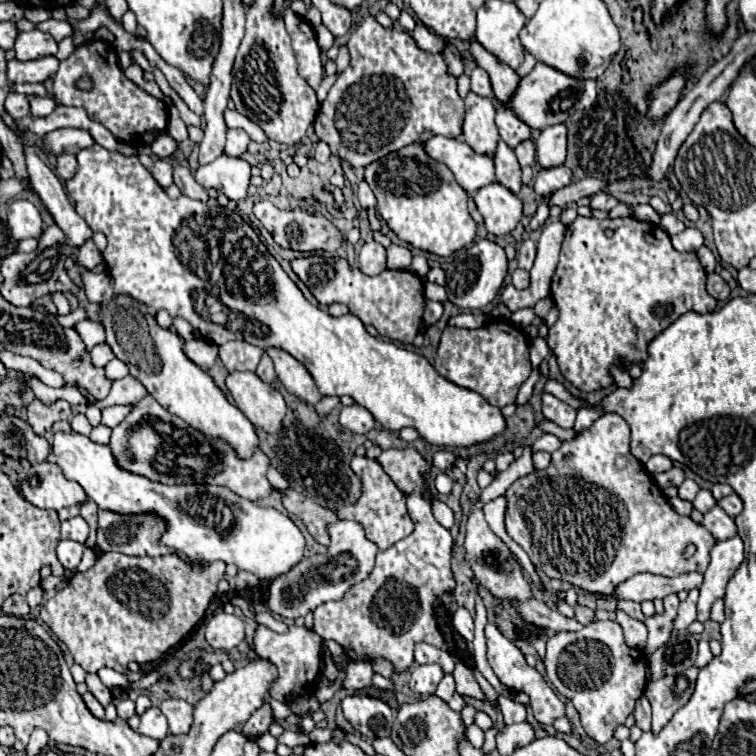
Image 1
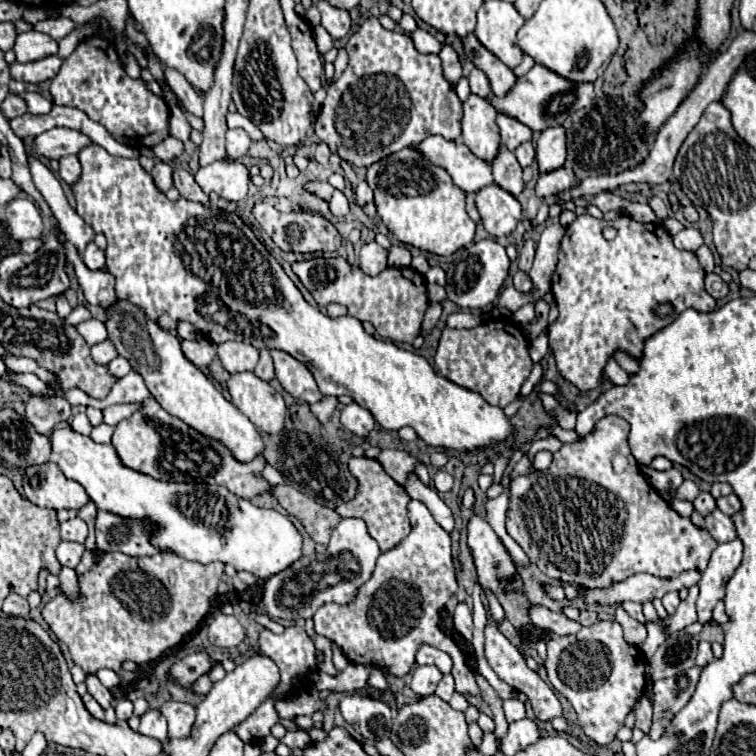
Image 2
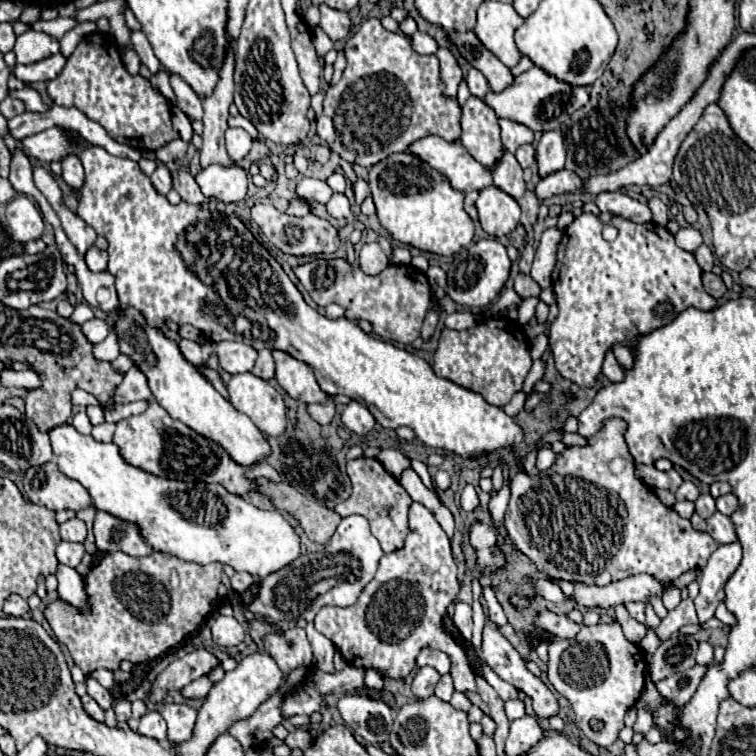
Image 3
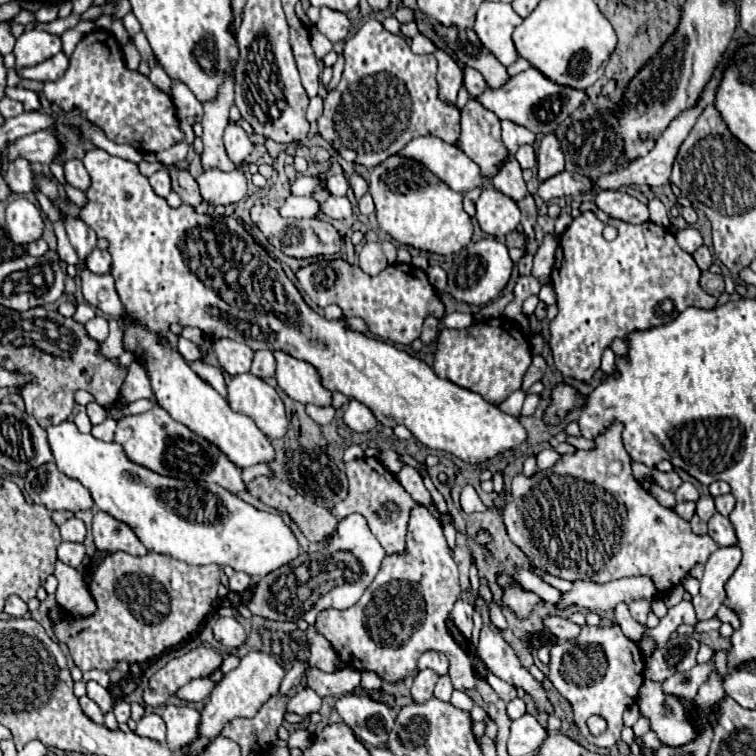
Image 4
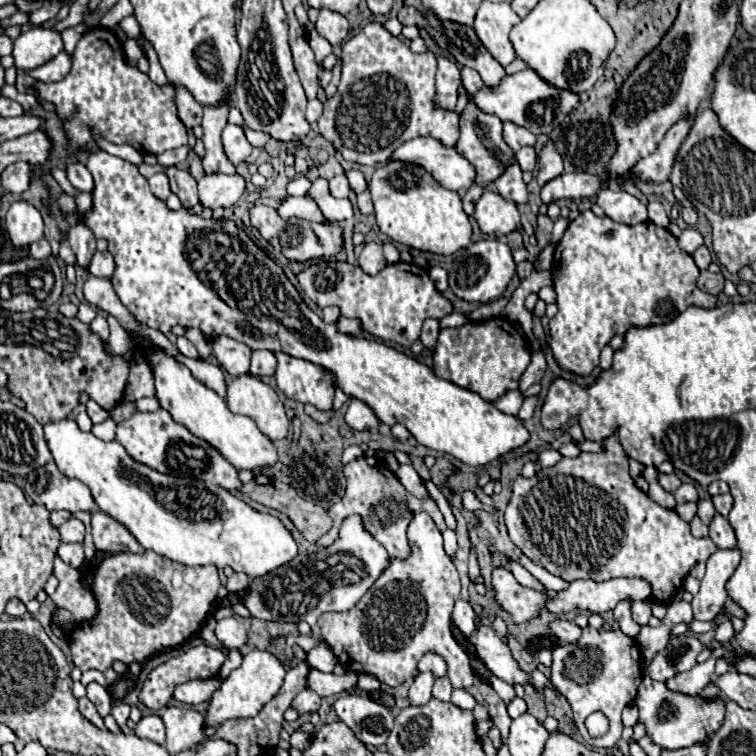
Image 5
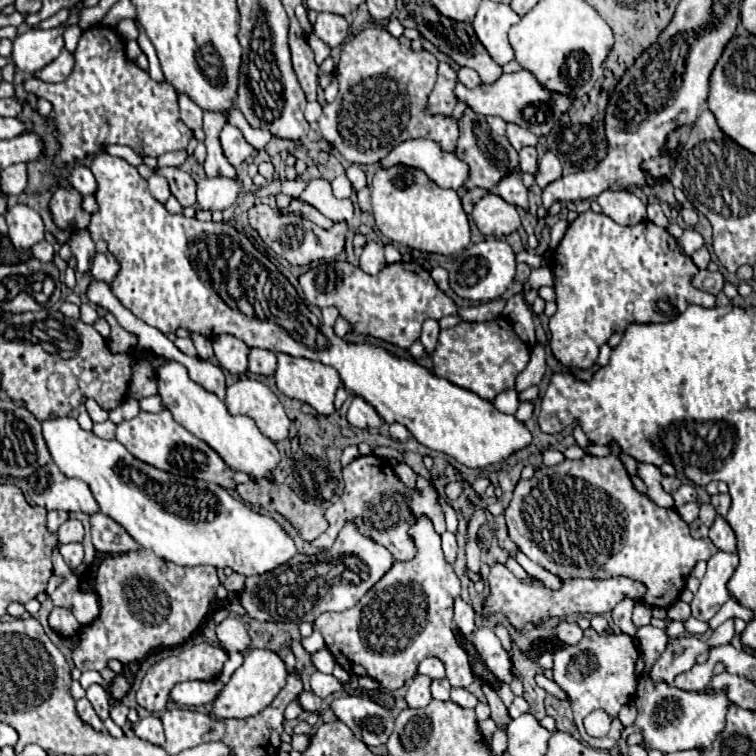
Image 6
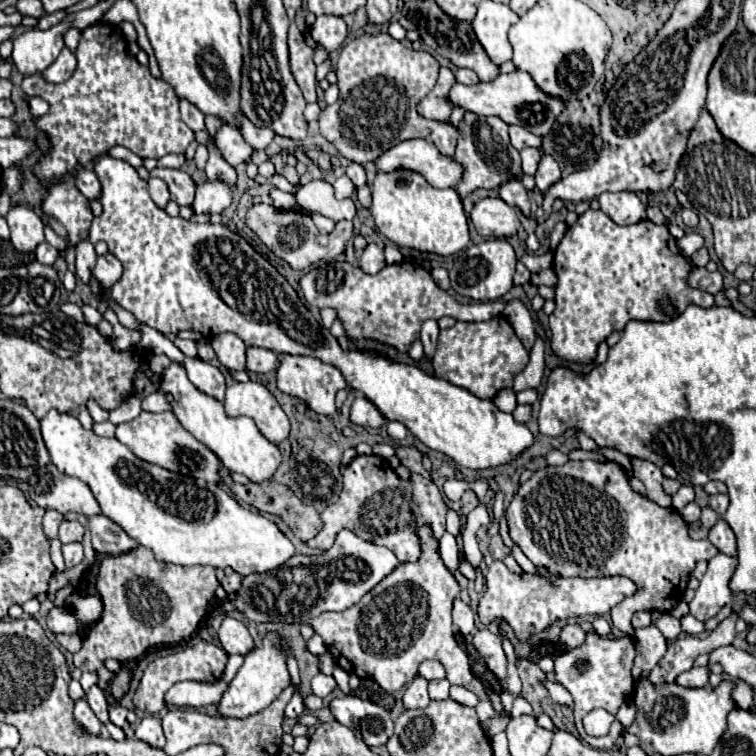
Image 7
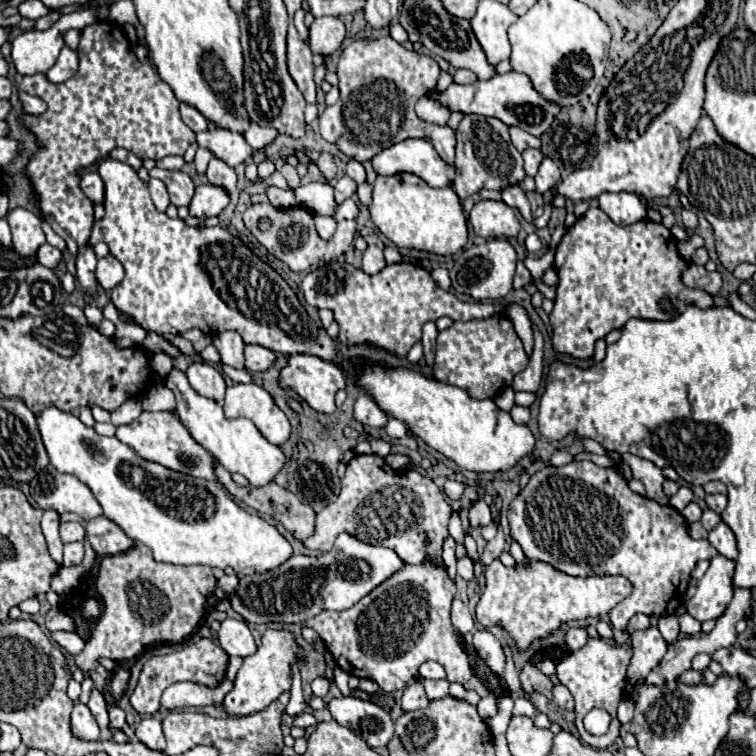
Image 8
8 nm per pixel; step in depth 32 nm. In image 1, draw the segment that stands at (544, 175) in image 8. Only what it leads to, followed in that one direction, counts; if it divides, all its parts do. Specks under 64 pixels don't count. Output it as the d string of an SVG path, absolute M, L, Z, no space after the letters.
M556 124L542 130L536 140L536 158L542 168L560 166L566 158L566 126Z

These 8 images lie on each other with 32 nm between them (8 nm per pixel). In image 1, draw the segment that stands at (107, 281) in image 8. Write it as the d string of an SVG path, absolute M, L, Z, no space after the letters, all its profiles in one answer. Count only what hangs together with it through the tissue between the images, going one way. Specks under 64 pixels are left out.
M86 240L80 248L78 248L78 264L82 264L84 268L94 268L96 264L102 262L102 254L100 250L94 246L92 240Z

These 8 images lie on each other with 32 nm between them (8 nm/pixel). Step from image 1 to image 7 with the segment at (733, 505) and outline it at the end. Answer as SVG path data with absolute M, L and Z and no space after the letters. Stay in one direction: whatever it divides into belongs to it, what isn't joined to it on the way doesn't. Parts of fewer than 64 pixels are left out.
M716 494L716 496L710 496L710 502L708 502L720 516L724 516L724 512L728 510L728 494Z

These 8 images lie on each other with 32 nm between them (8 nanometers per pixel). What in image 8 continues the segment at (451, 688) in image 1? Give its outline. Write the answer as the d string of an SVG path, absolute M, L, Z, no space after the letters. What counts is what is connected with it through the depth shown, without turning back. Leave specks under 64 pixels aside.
M422 680L422 682L430 700L440 700L448 696L448 686L450 686L448 680Z

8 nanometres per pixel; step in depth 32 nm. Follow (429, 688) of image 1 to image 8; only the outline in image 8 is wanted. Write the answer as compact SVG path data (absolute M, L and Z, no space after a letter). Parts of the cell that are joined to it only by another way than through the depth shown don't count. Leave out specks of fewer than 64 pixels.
M414 680L414 682L404 690L402 708L404 708L406 712L418 710L418 708L426 708L428 702L430 702L430 700L424 696L424 686L422 686L418 680Z

